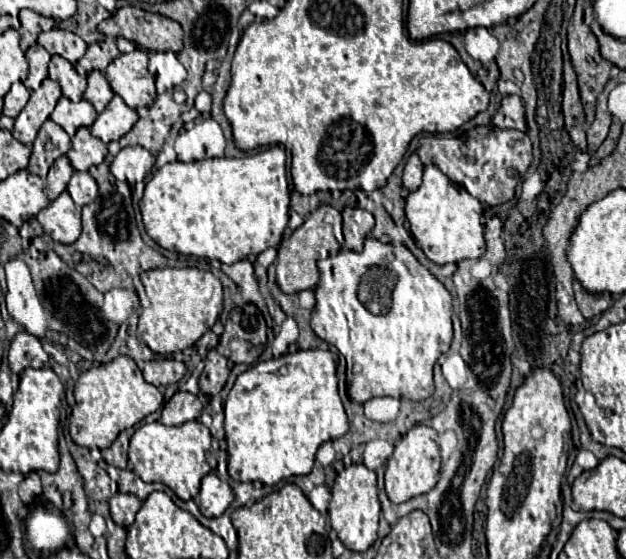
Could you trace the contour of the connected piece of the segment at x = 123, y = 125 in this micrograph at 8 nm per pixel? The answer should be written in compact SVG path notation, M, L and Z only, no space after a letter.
M115 96L89 130L93 136L97 136L105 144L109 144L115 138L125 136L135 126L137 118L139 118L137 112L133 108L129 108L121 96Z

